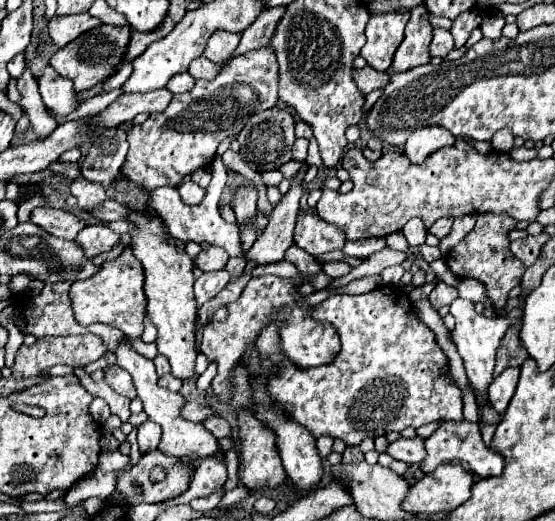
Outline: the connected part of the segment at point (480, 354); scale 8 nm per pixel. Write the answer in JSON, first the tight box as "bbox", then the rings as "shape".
{"bbox":[450,299,523,399],"shape":[[[454,299],[452,305],[450,305],[450,313],[454,315],[456,319],[456,327],[452,331],[454,335],[454,345],[458,347],[458,353],[464,361],[464,367],[466,367],[466,373],[468,373],[468,379],[478,395],[478,399],[486,399],[486,393],[488,393],[488,385],[490,385],[490,379],[494,375],[494,361],[496,361],[496,351],[506,335],[510,323],[516,319],[523,318],[523,310],[513,308],[509,312],[509,316],[505,317],[484,317],[484,315],[478,315],[474,311],[474,303],[472,301],[466,301],[466,299]]]}

